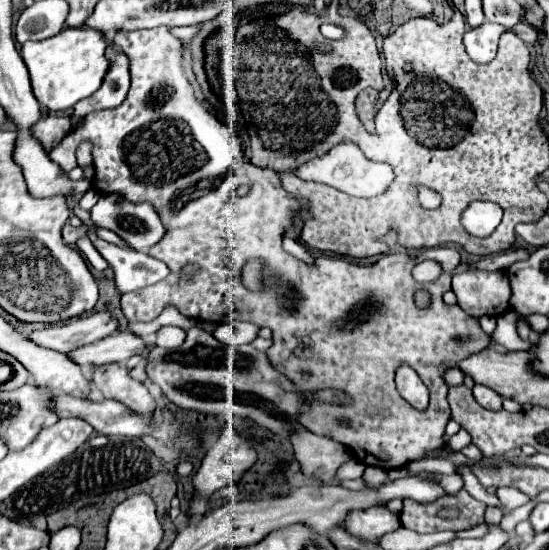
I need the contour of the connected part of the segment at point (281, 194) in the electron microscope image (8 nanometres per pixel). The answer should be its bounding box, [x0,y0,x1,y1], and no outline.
[50,27,490,471]

